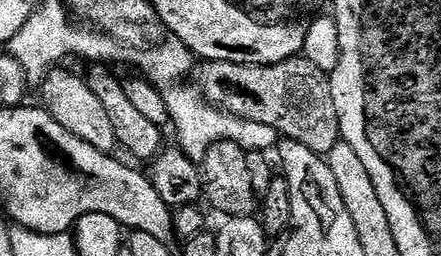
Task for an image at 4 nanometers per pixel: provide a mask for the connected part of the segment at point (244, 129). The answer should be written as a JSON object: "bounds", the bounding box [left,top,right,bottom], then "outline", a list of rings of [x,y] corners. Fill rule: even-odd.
{"bounds":[134,39,281,163],"outline":[[[167,39],[162,45],[136,52],[134,56],[136,63],[146,72],[146,78],[162,89],[163,98],[169,107],[171,125],[179,136],[178,148],[182,149],[185,155],[189,155],[189,159],[202,163],[209,149],[222,141],[232,141],[253,153],[271,151],[278,146],[281,135],[273,131],[273,127],[265,127],[265,123],[246,121],[231,113],[222,113],[208,101],[204,101],[203,94],[194,84],[179,85],[190,73],[192,76],[197,65],[195,54],[190,53],[180,41]]]}

